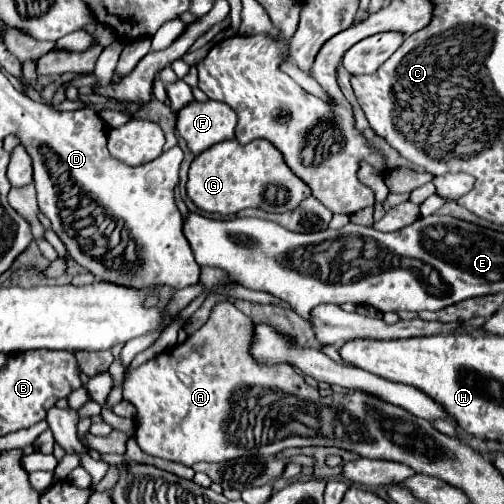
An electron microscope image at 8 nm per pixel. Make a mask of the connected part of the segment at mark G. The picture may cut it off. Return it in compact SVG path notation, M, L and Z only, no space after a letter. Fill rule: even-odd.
M258 138L246 146L236 140L224 140L198 154L190 164L186 194L204 212L234 216L244 208L260 208L266 212L294 210L310 196L310 188L290 172L282 154L268 140Z

